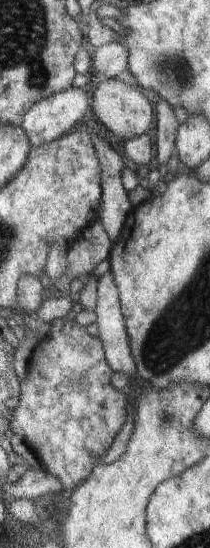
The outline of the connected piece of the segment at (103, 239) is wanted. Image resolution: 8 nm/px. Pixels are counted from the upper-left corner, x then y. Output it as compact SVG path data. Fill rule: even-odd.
M96 217L89 229L93 233L92 242L81 237L67 249L68 274L71 278L93 272L96 266L110 255L113 243L109 240L101 220Z

